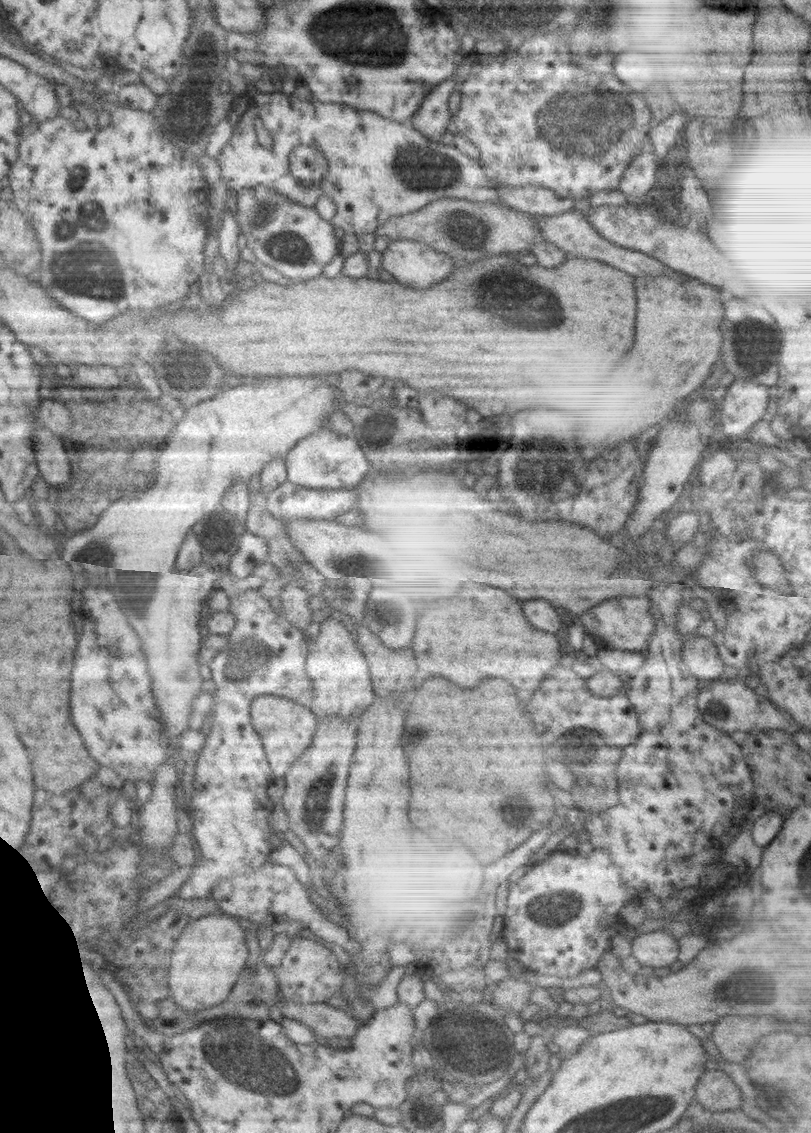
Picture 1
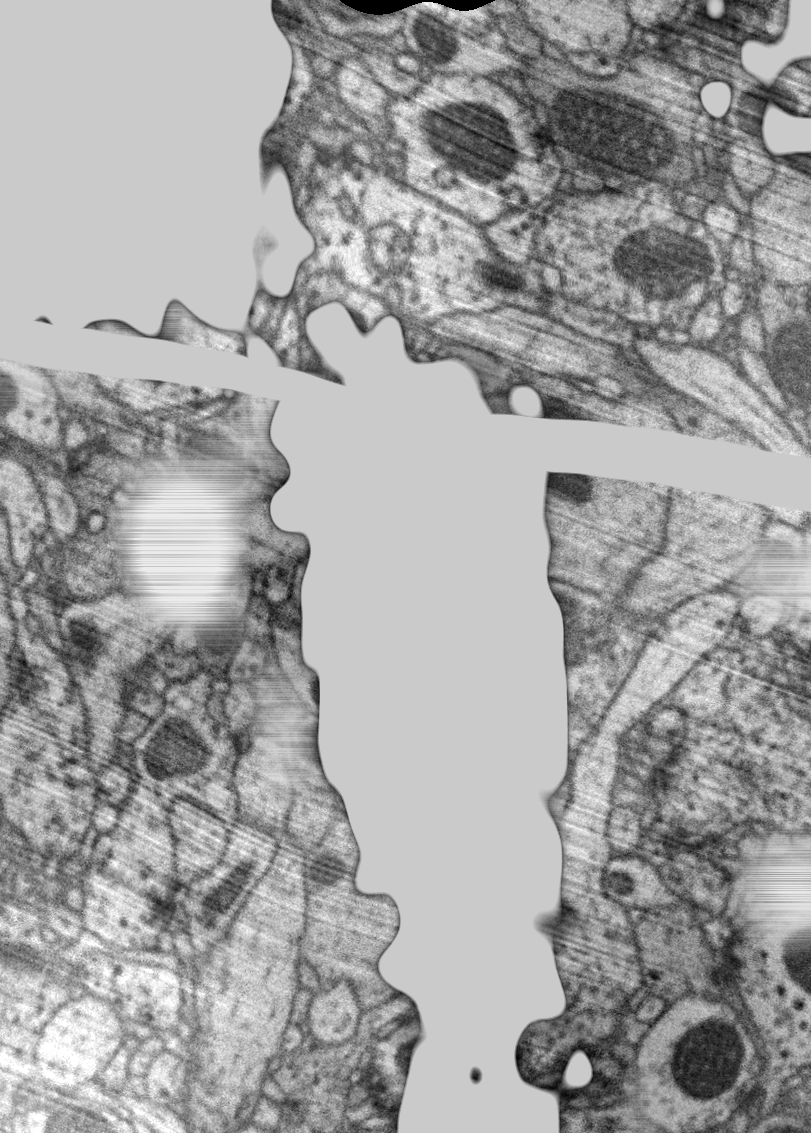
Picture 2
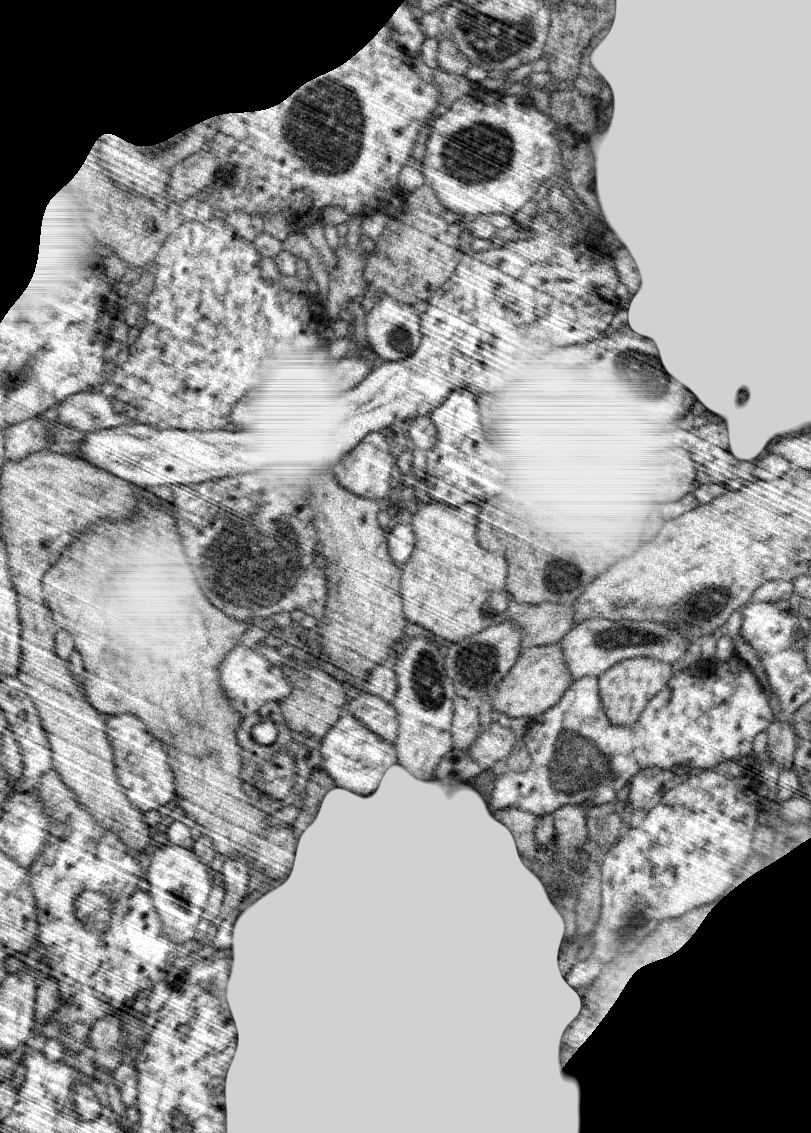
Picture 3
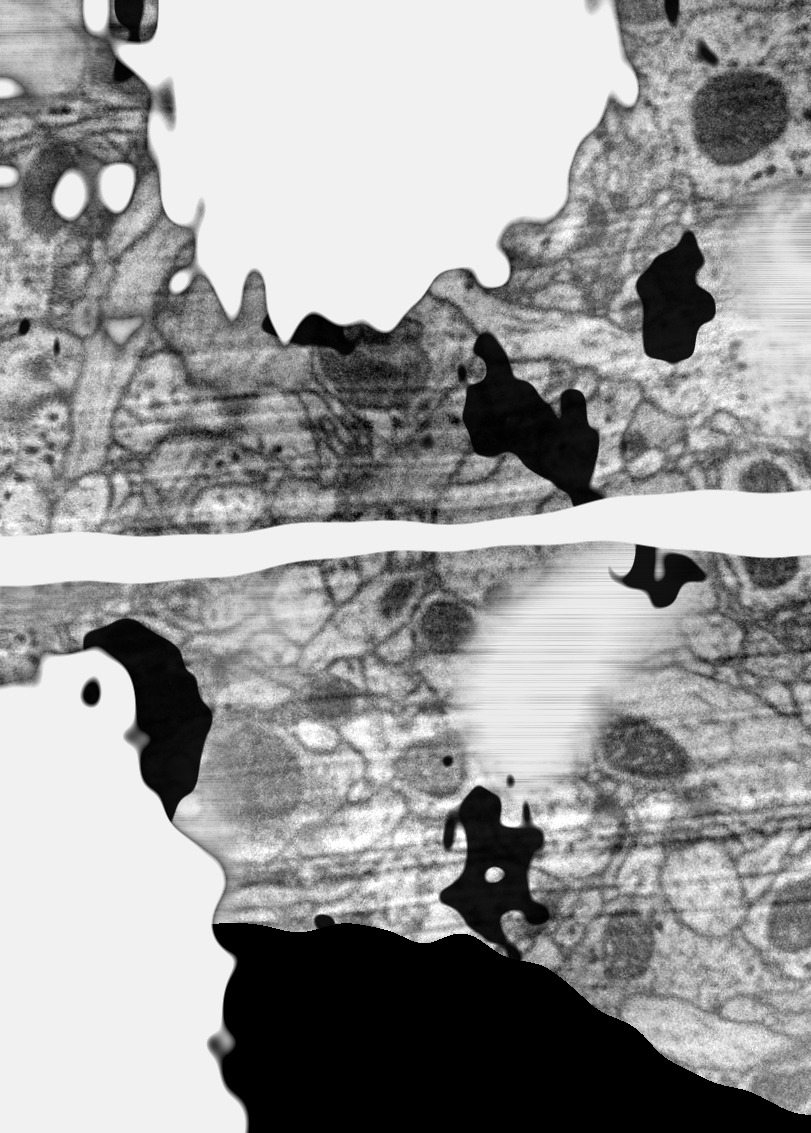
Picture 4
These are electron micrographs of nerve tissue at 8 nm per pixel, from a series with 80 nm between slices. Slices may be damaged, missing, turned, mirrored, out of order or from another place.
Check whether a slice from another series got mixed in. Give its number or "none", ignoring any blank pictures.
none

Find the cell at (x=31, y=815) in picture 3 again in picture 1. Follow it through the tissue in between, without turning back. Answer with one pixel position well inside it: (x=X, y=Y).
(x=434, y=118)

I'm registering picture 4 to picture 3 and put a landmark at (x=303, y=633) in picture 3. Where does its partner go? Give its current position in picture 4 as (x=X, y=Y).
(x=352, y=437)

